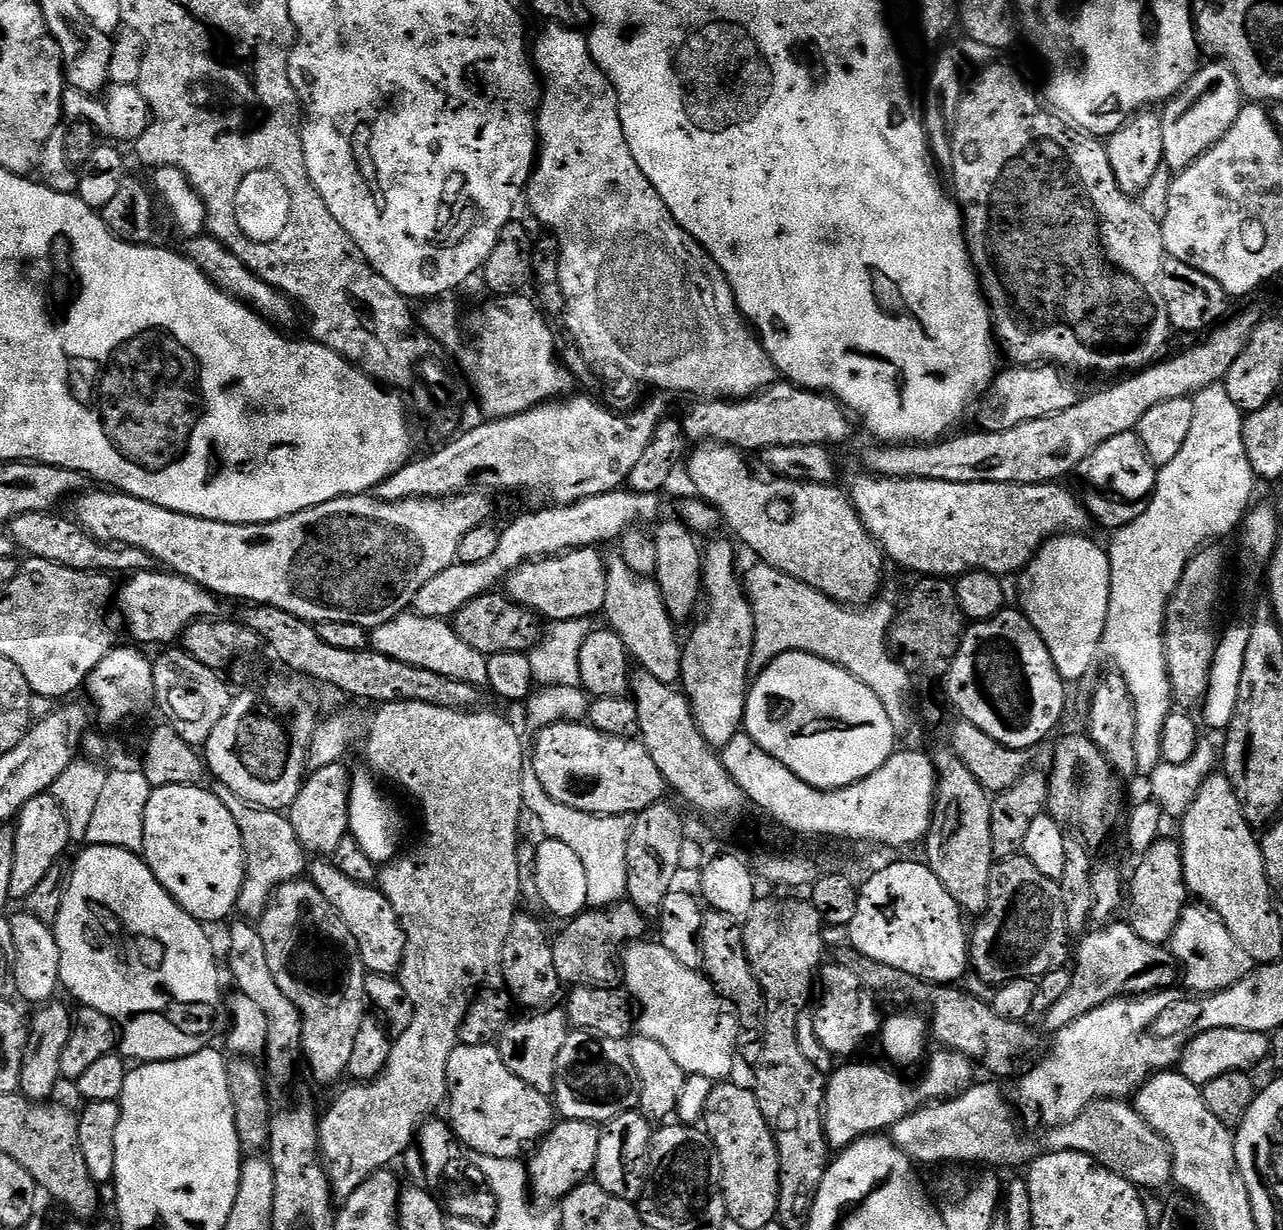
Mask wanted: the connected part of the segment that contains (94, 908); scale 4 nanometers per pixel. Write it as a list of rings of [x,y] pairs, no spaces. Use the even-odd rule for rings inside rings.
[[[94,845],[84,848],[85,852],[81,854],[76,860],[76,865],[71,865],[70,875],[68,877],[68,889],[66,894],[62,898],[62,910],[58,910],[58,918],[56,919],[54,931],[56,933],[56,941],[58,942],[58,950],[60,951],[60,982],[61,985],[73,996],[74,999],[80,1000],[79,1002],[83,1007],[93,1008],[103,1014],[107,1020],[115,1022],[117,1025],[120,1024],[124,1027],[124,1033],[121,1031],[118,1036],[118,1048],[121,1053],[129,1061],[139,1062],[140,1064],[157,1064],[163,1060],[181,1060],[186,1058],[190,1054],[198,1054],[203,1048],[209,1047],[213,1043],[212,1041],[212,1027],[216,1024],[216,1019],[220,1016],[220,1008],[222,1012],[222,996],[220,1000],[220,972],[222,976],[222,968],[216,965],[216,952],[212,949],[212,940],[207,936],[205,925],[201,924],[199,920],[194,919],[190,914],[186,914],[186,910],[182,910],[182,906],[178,906],[176,899],[167,892],[167,890],[161,886],[158,882],[158,878],[153,872],[150,871],[147,864],[144,863],[143,859],[135,852],[128,852],[126,849],[115,848],[114,846]]]

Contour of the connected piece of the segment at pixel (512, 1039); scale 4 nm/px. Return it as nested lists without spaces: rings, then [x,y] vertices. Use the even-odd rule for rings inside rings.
[[[560,1006],[536,1010],[525,1016],[528,1016],[525,1020],[513,1019],[501,1034],[498,1047],[502,1054],[502,1062],[506,1062],[506,1070],[522,1078],[526,1086],[534,1086],[534,1090],[548,1094],[552,1092],[554,1086],[558,1054],[570,1031],[568,1018]]]

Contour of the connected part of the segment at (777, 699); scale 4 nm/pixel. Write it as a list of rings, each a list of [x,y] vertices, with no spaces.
[[[787,652],[765,664],[757,676],[748,689],[743,731],[802,782],[815,788],[845,788],[874,774],[897,751],[898,733],[882,702],[878,702],[870,686],[858,682],[844,668],[809,652]]]

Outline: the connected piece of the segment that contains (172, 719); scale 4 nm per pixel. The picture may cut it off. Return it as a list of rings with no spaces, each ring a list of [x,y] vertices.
[[[172,646],[165,656],[155,657],[152,673],[154,674],[155,707],[160,708],[163,719],[171,728],[178,730],[186,742],[202,746],[214,734],[214,726],[222,722],[226,710],[232,704],[234,692],[220,681],[221,673],[214,668],[202,666],[190,658],[183,647]]]

